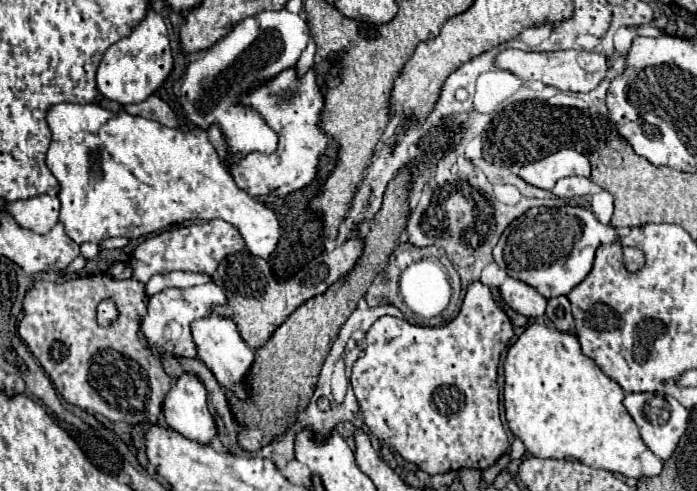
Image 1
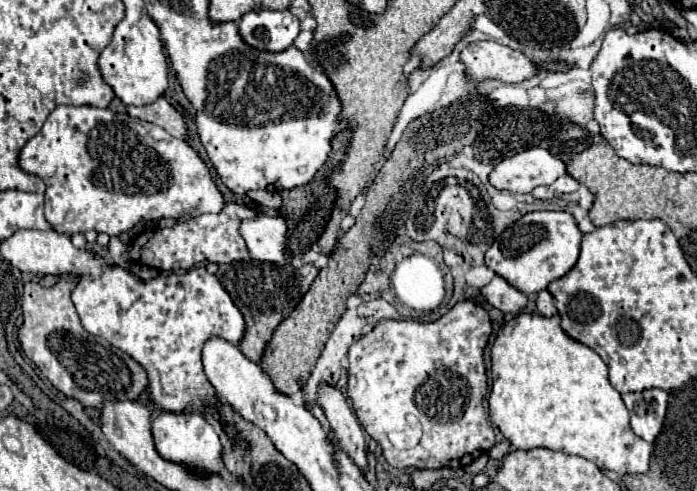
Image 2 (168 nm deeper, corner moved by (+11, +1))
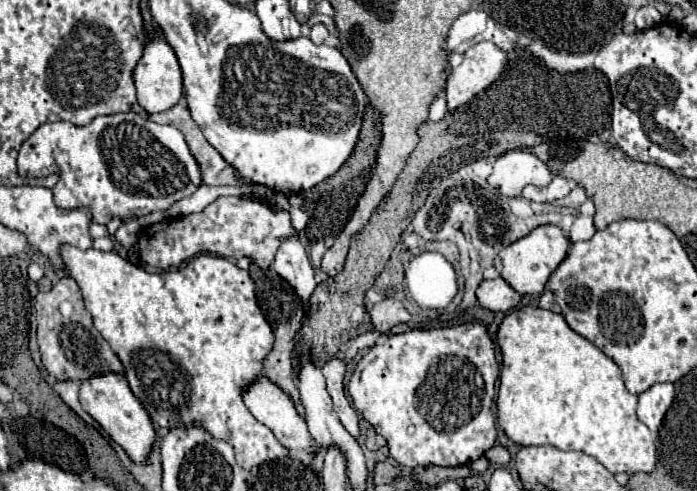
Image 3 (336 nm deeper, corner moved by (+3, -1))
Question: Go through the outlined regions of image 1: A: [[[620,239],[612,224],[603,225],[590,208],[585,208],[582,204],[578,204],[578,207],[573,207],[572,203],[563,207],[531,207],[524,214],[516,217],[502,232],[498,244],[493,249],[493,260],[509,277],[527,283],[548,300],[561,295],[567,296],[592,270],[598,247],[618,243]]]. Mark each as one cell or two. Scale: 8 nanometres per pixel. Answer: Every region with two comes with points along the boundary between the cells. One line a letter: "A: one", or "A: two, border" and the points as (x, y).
A: one

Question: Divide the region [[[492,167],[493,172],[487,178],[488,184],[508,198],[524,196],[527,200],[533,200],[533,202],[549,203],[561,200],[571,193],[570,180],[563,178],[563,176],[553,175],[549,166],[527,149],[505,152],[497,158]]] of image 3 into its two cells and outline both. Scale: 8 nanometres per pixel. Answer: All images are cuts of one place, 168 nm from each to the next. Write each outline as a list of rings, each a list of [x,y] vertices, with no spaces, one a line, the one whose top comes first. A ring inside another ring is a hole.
[[[527,149],[509,150],[492,164],[493,172],[487,178],[488,184],[498,193],[521,197],[526,186],[549,186],[554,175],[549,166]]]
[[[554,175],[553,181],[549,183],[549,186],[526,186],[522,196],[527,200],[533,200],[533,202],[555,202],[555,200],[561,200],[561,198],[565,198],[565,196],[568,196],[569,193],[571,193],[569,181],[568,178]]]

